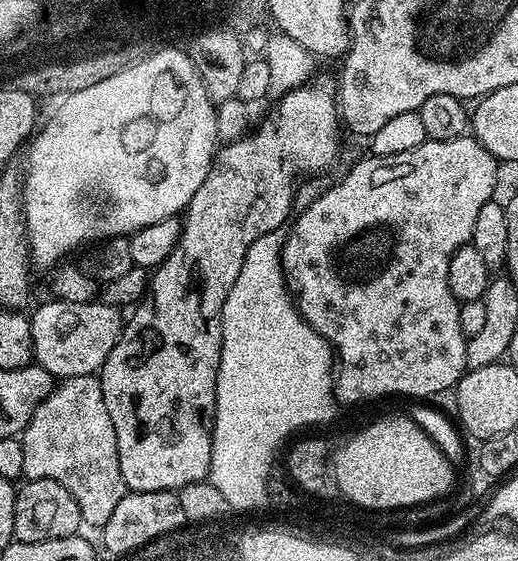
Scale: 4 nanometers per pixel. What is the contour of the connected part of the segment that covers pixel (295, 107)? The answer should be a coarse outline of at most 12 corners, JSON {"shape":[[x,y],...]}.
{"shape":[[307,81],[214,155],[102,366],[127,491],[207,481],[222,309],[301,174]]}

